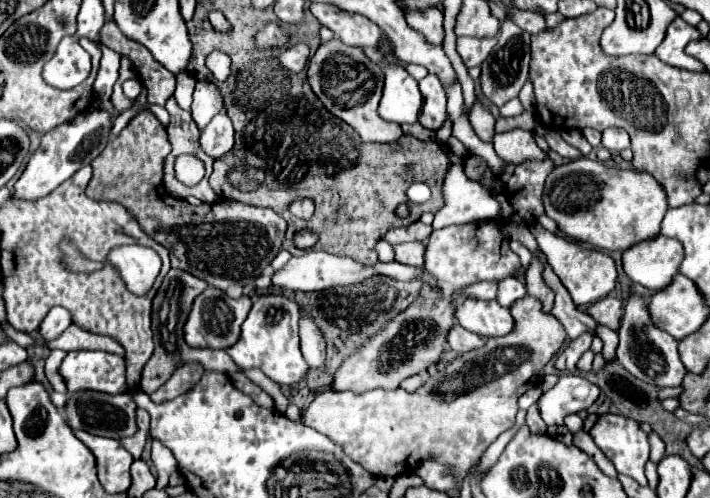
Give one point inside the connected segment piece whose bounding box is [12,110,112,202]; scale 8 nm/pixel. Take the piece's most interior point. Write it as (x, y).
(68, 147)

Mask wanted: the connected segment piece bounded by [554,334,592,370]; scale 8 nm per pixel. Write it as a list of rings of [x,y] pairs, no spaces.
[[[584,334],[584,338],[576,338],[572,340],[558,356],[556,360],[556,368],[558,370],[574,370],[576,368],[576,362],[580,360],[580,356],[590,350],[590,344],[592,344],[592,338],[588,338],[588,334]]]

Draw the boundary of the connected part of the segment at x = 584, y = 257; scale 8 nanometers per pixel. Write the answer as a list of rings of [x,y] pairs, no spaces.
[[[536,222],[536,226],[530,226],[530,230],[536,236],[538,246],[544,252],[548,266],[554,270],[554,274],[566,286],[566,290],[570,292],[570,296],[572,296],[572,300],[574,300],[576,306],[588,306],[588,304],[592,304],[592,302],[608,296],[614,290],[618,272],[616,272],[614,260],[608,254],[604,254],[600,250],[584,248],[582,244],[572,242],[572,240],[568,240],[564,236],[556,236],[556,234],[544,230],[538,222]]]

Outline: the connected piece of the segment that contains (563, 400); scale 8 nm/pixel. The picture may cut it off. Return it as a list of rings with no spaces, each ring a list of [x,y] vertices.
[[[560,376],[558,384],[540,396],[536,406],[548,426],[562,426],[568,414],[586,410],[596,402],[598,394],[598,386],[582,376]]]

